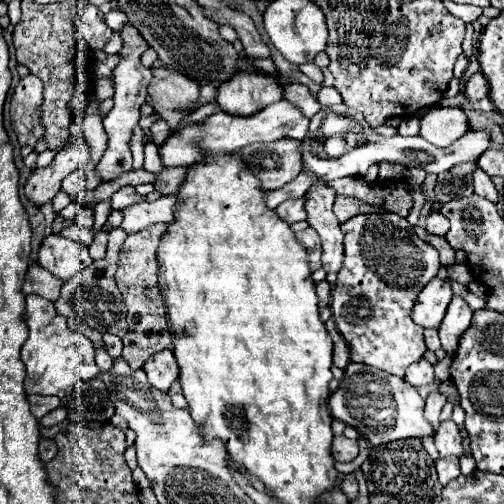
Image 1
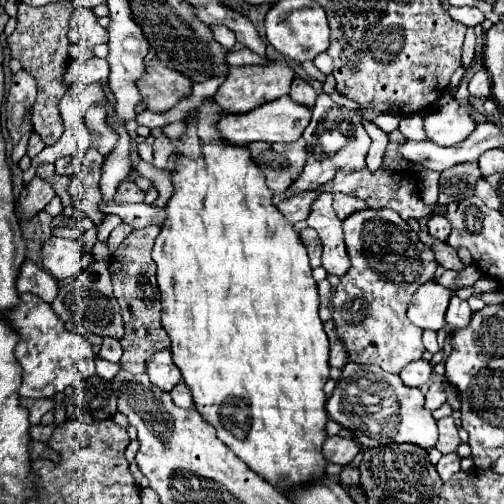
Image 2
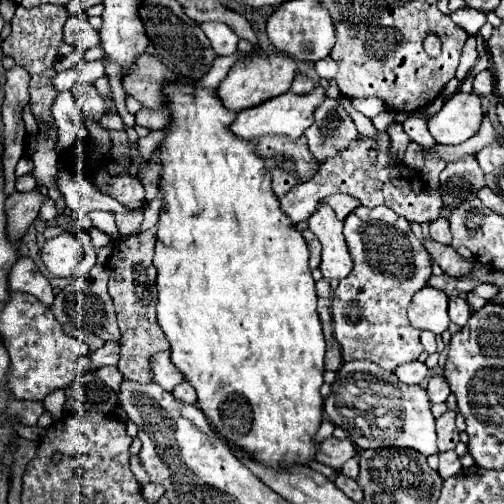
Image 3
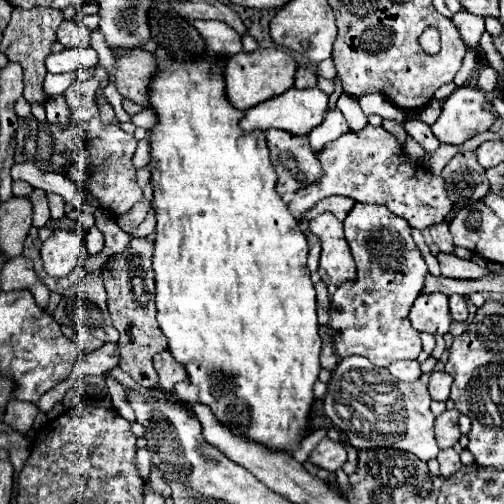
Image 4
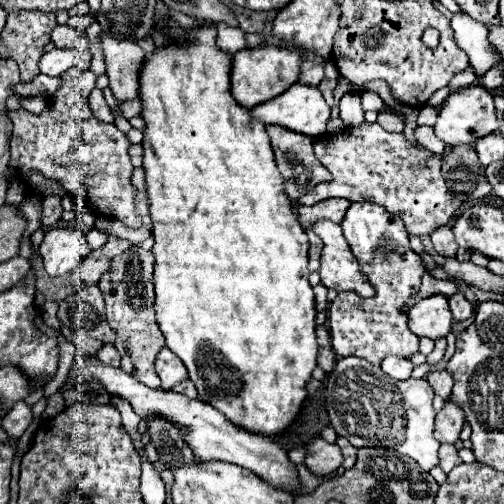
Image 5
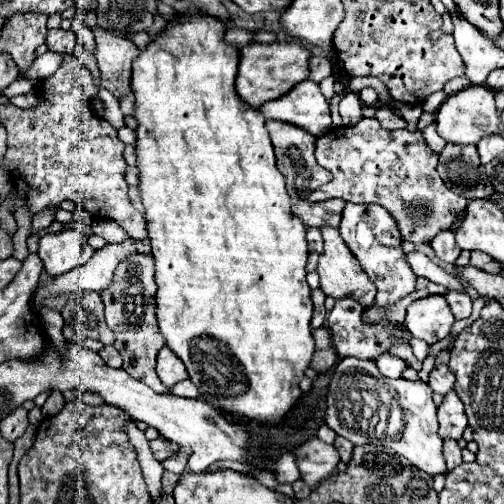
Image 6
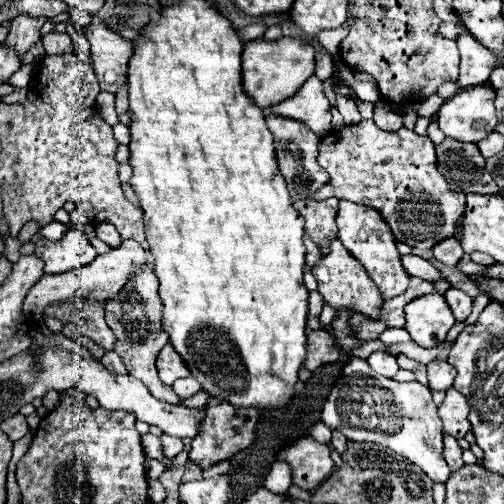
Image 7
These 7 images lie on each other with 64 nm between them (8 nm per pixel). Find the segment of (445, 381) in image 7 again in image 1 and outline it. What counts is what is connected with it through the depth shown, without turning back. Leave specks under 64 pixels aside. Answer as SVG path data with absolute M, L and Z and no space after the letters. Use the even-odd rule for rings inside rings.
M438 390L430 392L428 398L426 398L426 410L424 410L424 416L428 418L428 422L434 426L434 430L440 426L440 412L442 412L442 406L446 404L446 396L440 394Z

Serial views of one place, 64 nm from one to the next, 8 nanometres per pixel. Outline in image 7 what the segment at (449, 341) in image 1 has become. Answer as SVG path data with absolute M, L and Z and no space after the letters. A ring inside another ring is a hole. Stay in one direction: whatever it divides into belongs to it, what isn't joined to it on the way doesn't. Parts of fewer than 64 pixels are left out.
M448 288L444 292L444 296L446 296L446 300L448 300L448 304L450 304L452 312L454 312L454 318L458 322L462 322L462 320L466 320L470 316L470 312L472 312L472 298L466 292L462 292L458 288Z

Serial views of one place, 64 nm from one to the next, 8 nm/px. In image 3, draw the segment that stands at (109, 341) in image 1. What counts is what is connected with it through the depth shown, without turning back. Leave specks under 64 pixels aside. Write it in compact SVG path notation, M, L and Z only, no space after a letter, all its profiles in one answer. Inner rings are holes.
M104 342L104 346L100 350L92 352L90 370L94 372L100 366L116 366L118 364L118 354L120 354L118 342Z

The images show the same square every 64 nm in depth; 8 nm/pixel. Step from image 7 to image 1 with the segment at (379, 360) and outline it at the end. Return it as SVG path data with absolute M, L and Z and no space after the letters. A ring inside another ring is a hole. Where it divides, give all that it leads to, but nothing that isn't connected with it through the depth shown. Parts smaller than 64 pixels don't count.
M422 358L420 362L408 366L408 372L406 372L404 380L406 380L408 384L416 386L416 388L418 388L418 386L430 386L430 384L434 384L434 380L436 380L436 376L434 376L434 366L432 366L428 360Z

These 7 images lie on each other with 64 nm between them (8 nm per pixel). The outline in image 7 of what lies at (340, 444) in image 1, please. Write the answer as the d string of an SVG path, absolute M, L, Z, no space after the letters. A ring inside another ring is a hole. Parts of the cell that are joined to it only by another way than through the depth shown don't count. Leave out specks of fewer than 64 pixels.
M312 436L300 438L296 444L286 446L280 454L294 470L294 484L304 490L314 490L326 480L334 470L334 460L330 456L330 446L316 442Z

